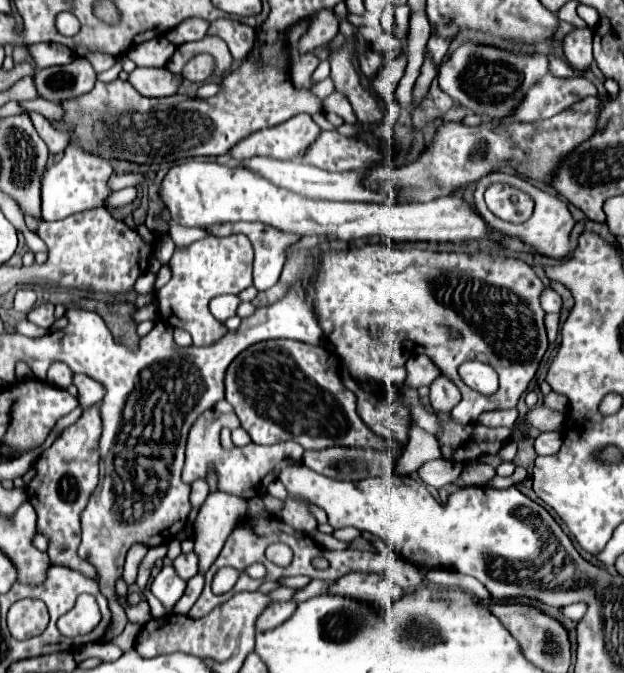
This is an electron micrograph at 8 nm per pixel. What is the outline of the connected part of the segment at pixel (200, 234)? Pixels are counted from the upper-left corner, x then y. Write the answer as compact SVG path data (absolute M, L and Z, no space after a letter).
M172 226L170 230L168 230L168 234L172 236L172 240L174 240L174 244L178 244L178 246L186 246L186 244L190 244L190 242L194 242L194 240L200 240L200 238L206 238L206 236L210 236L208 234L208 230L202 230L202 228L184 228L184 226Z

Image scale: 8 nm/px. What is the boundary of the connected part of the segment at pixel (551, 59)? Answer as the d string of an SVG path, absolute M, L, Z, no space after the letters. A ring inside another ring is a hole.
M550 54L548 56L548 64L550 64L550 72L556 74L556 76L562 76L562 78L574 76L574 70L562 58L558 58L556 54Z

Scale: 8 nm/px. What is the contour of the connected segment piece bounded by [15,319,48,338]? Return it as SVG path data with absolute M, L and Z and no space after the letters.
M27 319L15 325L18 333L30 338L38 338L48 333L48 330L38 328L35 324L30 323Z

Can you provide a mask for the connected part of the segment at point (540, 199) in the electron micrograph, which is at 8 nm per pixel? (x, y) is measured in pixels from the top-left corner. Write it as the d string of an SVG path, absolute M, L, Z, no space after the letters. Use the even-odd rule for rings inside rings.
M490 172L488 176L480 178L480 180L476 182L476 208L478 208L478 212L484 216L484 220L486 220L492 228L498 228L498 230L504 232L504 234L520 236L522 240L526 240L526 244L532 244L536 250L540 250L542 254L546 254L546 256L550 256L550 258L564 260L564 258L568 256L568 252L570 252L570 232L572 232L576 220L574 220L572 212L568 210L568 204L562 202L556 194L552 194L552 192L548 192L548 190L542 190L542 188L536 188L532 182L528 182L526 178L522 178L522 176L518 176L518 174L512 174L512 172ZM492 182L504 182L504 184L510 184L510 186L516 186L516 188L528 192L528 194L534 198L534 202L536 202L534 214L532 214L526 222L522 222L522 224L510 224L510 222L500 220L498 216L494 216L494 214L486 208L486 204L484 204L484 186L488 186L488 184L492 184Z

